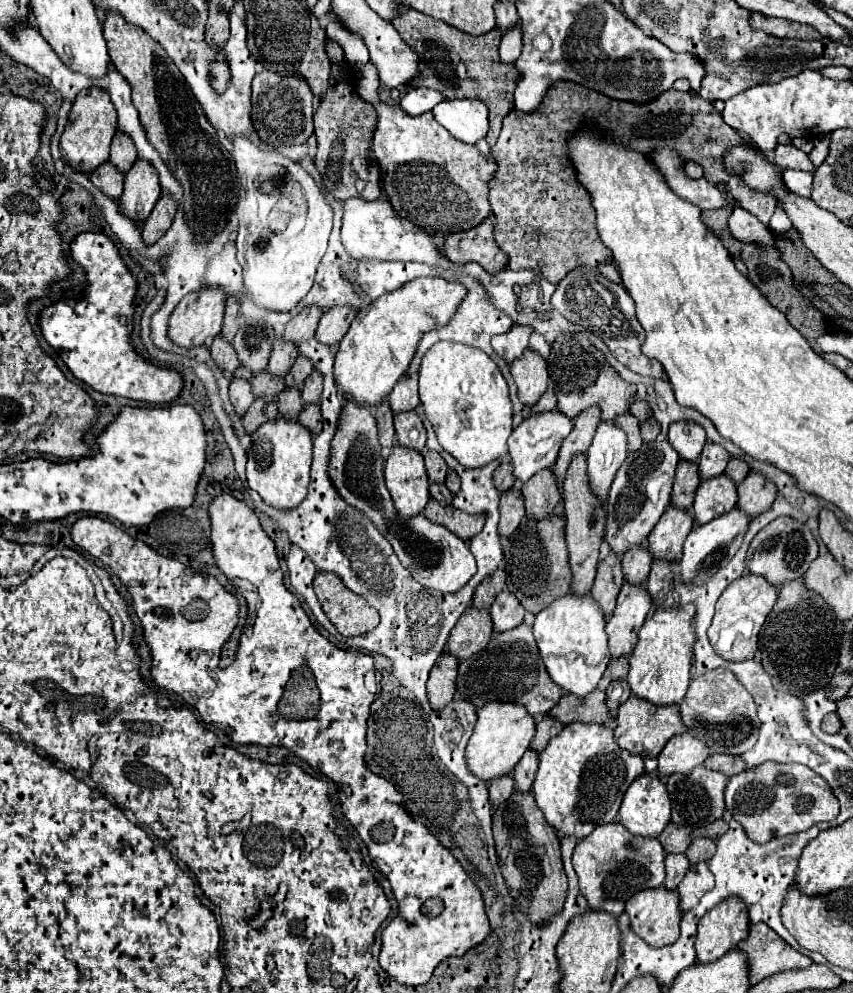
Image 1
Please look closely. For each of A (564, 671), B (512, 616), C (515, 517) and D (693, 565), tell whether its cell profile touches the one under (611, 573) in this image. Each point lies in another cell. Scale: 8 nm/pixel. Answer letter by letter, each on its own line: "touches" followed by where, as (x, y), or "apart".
A: touches (598, 605)
B: apart
C: apart
D: apart

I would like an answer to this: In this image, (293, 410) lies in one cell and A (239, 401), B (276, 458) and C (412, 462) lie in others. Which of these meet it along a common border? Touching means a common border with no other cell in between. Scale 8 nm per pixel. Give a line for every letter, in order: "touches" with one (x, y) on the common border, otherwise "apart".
A: apart
B: touches (287, 418)
C: apart

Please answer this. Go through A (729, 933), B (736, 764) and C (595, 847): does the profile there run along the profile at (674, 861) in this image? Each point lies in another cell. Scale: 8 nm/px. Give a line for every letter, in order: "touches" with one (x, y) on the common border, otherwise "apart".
A: apart
B: apart
C: touches (665, 869)

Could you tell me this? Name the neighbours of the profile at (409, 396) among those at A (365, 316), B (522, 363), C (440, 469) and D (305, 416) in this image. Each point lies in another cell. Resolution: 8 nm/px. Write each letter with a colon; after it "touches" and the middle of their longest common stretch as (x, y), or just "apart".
A: touches (396, 383)
B: apart
C: apart
D: apart

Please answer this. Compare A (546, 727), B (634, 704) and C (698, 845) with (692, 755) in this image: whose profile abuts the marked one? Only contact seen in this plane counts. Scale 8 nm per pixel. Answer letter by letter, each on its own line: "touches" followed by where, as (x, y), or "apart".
A: apart
B: touches (668, 741)
C: apart

